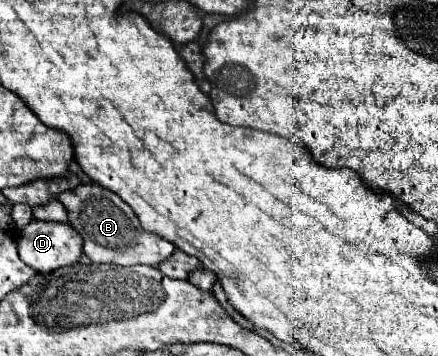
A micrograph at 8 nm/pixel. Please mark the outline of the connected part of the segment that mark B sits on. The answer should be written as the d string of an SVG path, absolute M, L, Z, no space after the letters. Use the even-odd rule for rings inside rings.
M78 185L72 191L58 195L58 201L68 211L68 223L82 235L84 253L94 263L118 263L118 265L158 265L170 257L174 245L158 235L146 233L132 209L112 191L100 185Z

